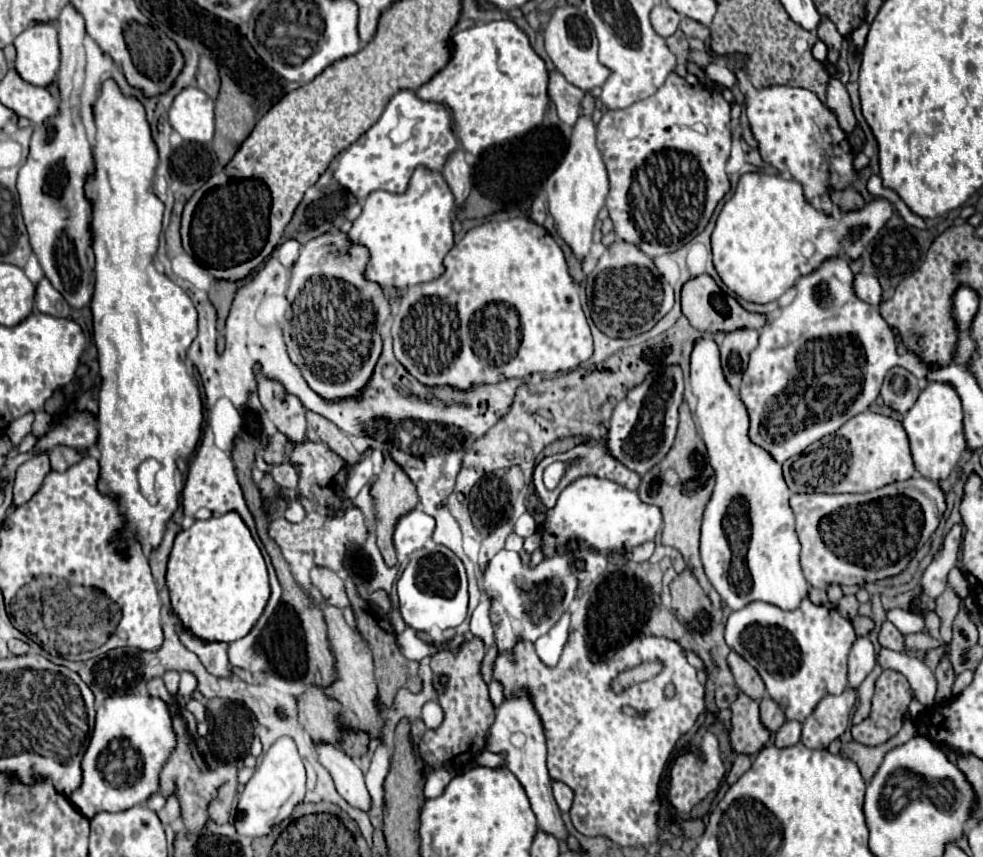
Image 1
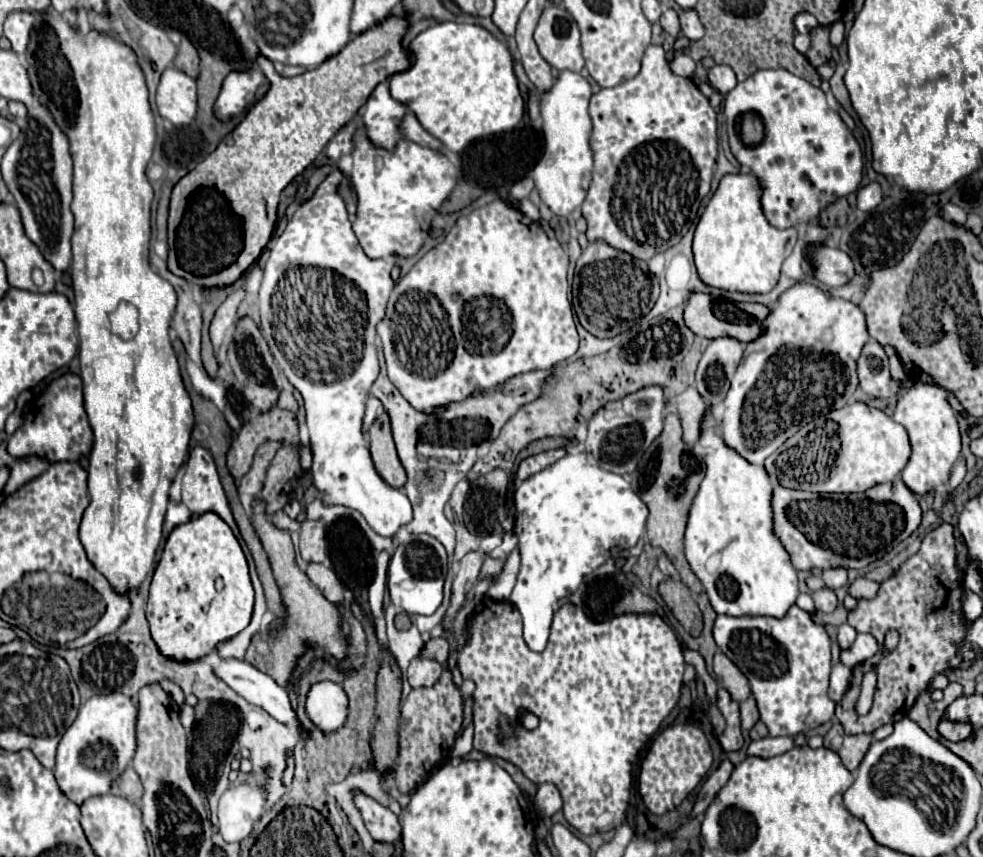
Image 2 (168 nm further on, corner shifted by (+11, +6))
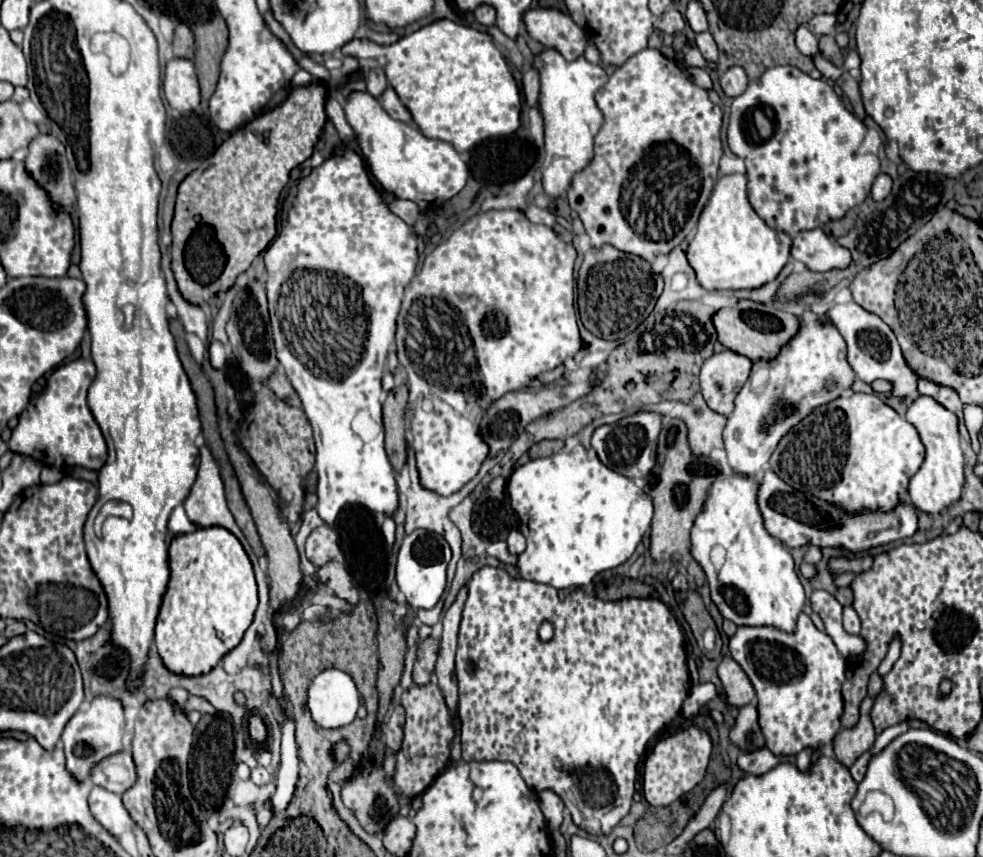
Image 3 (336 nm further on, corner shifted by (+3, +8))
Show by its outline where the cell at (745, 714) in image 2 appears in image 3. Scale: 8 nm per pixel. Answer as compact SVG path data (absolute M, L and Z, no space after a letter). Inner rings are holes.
M748 703L740 707L736 725L730 731L730 739L742 749L742 751L756 751L764 747L764 737L758 725L758 709L756 705Z

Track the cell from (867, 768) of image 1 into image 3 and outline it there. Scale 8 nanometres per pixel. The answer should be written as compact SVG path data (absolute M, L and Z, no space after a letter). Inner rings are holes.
M860 717L858 725L852 727L848 733L838 733L834 739L834 753L840 763L852 767L854 761L872 749L876 739L876 731L870 723L870 717Z

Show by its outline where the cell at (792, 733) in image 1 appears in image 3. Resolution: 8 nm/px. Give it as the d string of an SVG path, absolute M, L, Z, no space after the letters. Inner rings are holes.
M762 747L758 751L742 751L738 757L738 765L740 769L744 769L746 773L752 775L762 775L764 771L776 767L780 763L780 757L776 757L768 747Z

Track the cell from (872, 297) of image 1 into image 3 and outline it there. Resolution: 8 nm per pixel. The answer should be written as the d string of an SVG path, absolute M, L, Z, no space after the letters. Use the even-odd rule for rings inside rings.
M822 229L800 231L792 243L792 257L806 263L810 271L846 269L852 265L852 255L846 247L830 241Z

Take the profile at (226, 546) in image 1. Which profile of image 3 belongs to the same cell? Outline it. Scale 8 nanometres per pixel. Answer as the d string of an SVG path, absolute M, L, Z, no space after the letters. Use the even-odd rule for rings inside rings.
M198 527L192 533L174 537L170 543L168 561L170 581L156 621L156 645L164 665L170 671L196 677L216 667L216 663L242 641L244 631L254 621L254 611L258 607L258 587L252 563L242 543L224 527Z

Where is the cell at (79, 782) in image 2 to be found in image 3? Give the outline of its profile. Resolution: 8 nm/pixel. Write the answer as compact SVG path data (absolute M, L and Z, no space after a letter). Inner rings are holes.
M100 695L92 699L90 707L86 711L78 711L66 725L62 733L64 753L66 753L66 769L76 781L88 781L92 769L106 757L112 757L120 751L124 751L122 737L126 733L126 717L124 707L118 699Z

